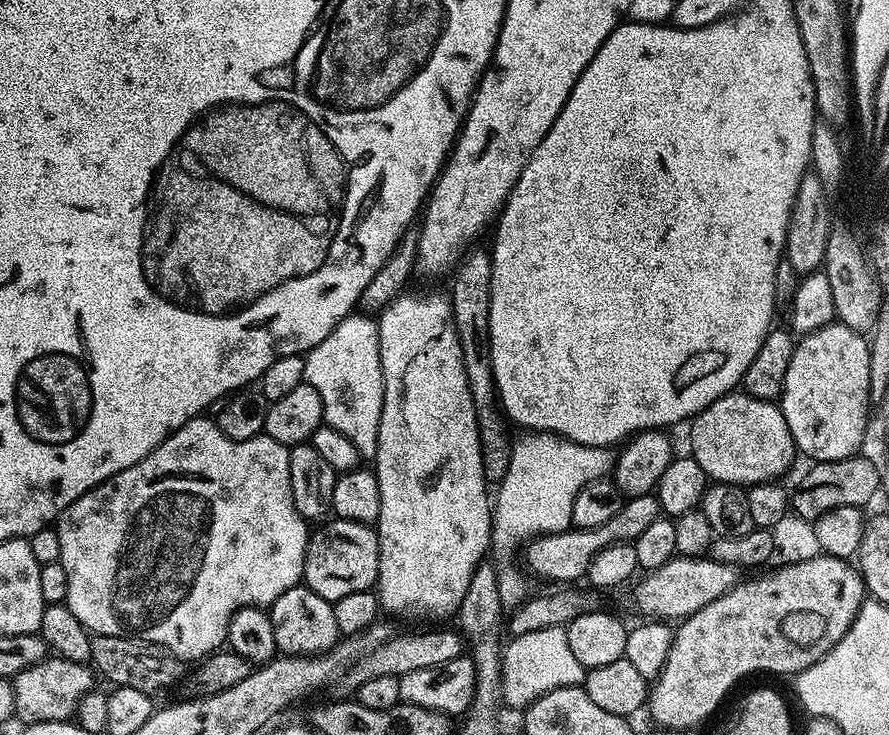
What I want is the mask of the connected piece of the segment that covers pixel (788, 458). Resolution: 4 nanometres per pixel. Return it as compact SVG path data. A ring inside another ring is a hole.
M743 390L729 391L727 396L718 398L709 408L703 408L691 421L692 427L692 459L702 466L702 470L713 481L722 484L770 484L781 479L780 475L795 462L798 457L796 442L786 426L786 418L782 414L779 403L770 400L759 400Z

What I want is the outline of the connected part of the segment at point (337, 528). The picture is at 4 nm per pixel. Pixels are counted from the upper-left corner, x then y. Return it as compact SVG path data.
M339 518L329 519L328 522L324 532L311 533L308 552L304 555L303 583L329 602L346 598L346 594L375 589L380 573L380 547L375 527Z

